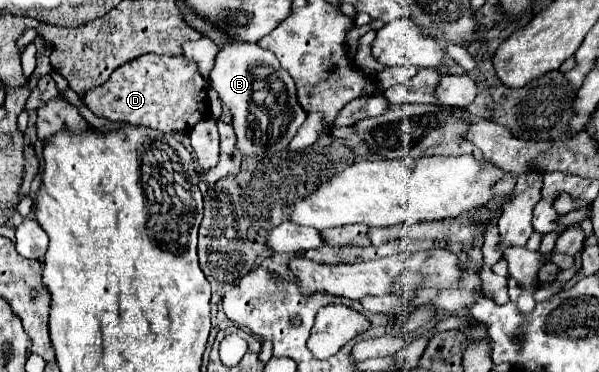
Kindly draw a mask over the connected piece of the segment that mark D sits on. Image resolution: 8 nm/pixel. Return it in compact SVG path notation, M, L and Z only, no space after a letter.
M144 54L122 64L102 86L90 90L84 98L84 104L100 118L124 120L174 134L190 132L190 128L204 118L202 114L208 112L206 90L208 84L200 76L196 64L184 56Z

